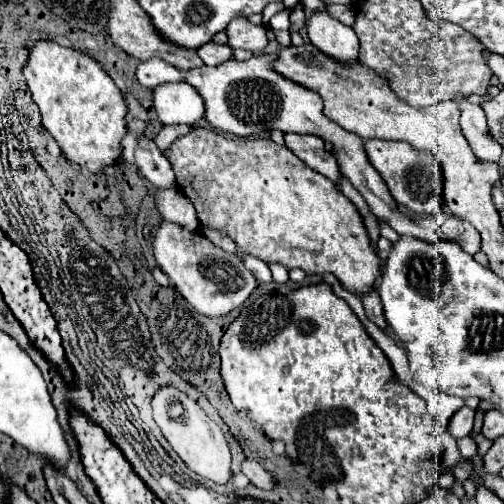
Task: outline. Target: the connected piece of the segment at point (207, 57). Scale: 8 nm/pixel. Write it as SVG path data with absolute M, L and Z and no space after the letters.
M210 42L210 44L204 44L202 48L198 48L198 56L204 60L206 66L218 66L232 58L232 48Z

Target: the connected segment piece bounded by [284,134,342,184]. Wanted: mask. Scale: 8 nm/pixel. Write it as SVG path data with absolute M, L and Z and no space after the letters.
M284 134L286 146L292 154L296 154L304 164L312 170L318 170L334 184L340 184L342 174L338 168L338 160L332 152L324 148L324 140L314 134Z

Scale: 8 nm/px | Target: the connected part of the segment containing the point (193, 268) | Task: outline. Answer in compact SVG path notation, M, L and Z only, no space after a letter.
M162 220L154 232L154 256L160 270L170 278L174 288L188 300L200 314L210 318L222 316L238 308L256 288L256 278L246 270L238 256L210 244L198 230L188 230L180 224Z

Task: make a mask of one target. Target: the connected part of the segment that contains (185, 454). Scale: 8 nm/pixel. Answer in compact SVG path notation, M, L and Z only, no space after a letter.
M162 386L152 396L152 410L154 410L154 420L160 426L164 438L170 442L174 452L184 460L184 464L192 472L218 484L224 484L232 476L230 448L220 426L212 422L206 416L206 412L192 398L188 398L188 394L184 394L174 386Z

